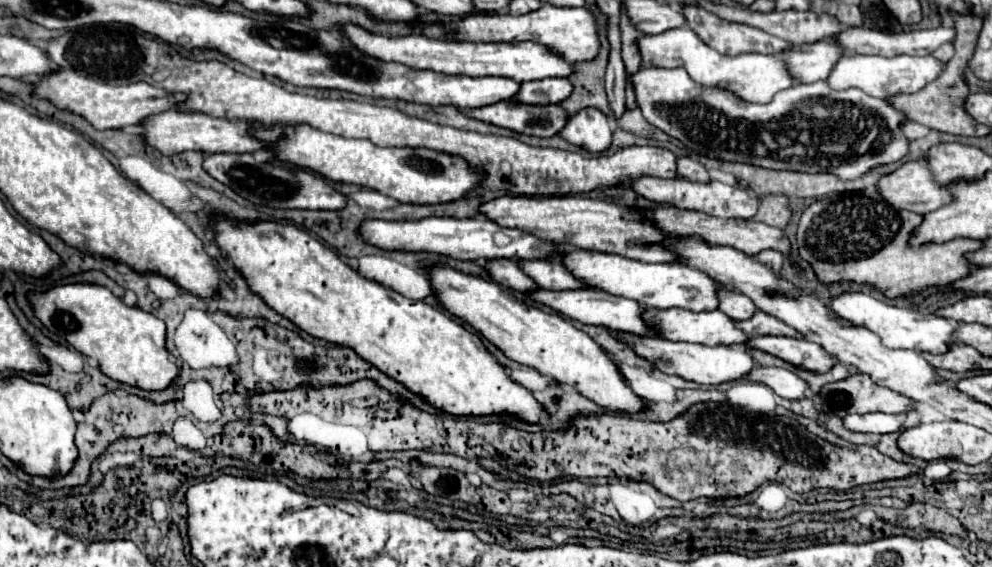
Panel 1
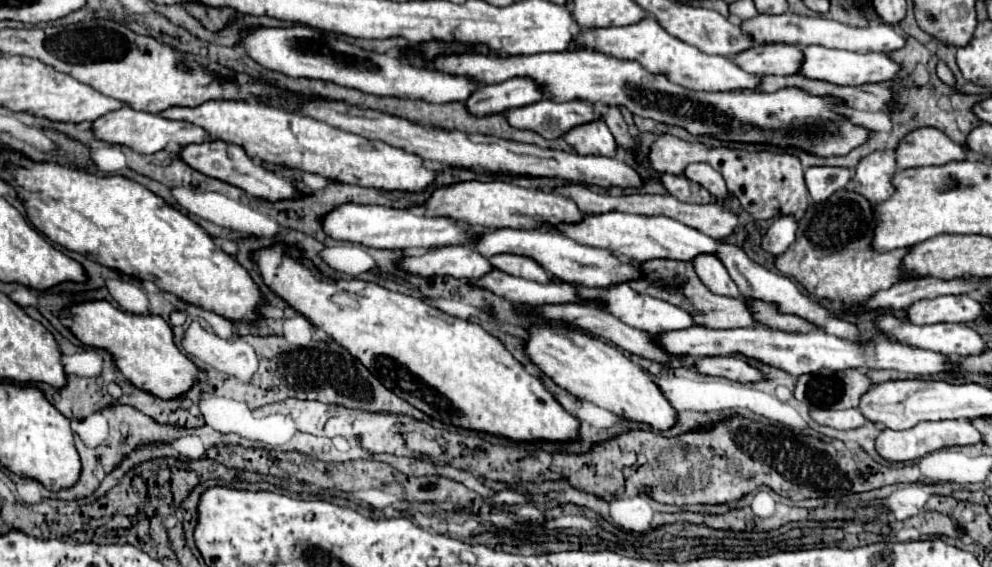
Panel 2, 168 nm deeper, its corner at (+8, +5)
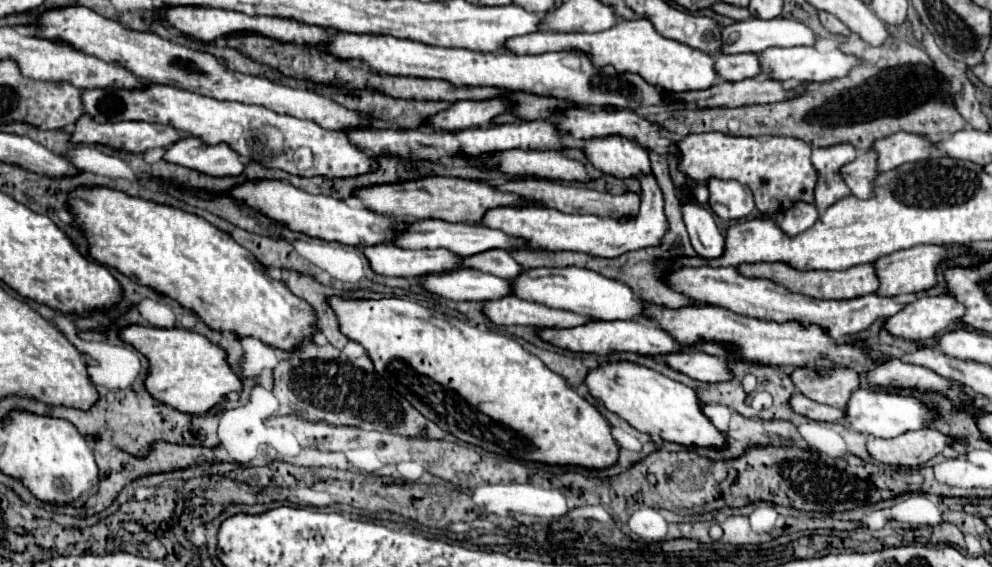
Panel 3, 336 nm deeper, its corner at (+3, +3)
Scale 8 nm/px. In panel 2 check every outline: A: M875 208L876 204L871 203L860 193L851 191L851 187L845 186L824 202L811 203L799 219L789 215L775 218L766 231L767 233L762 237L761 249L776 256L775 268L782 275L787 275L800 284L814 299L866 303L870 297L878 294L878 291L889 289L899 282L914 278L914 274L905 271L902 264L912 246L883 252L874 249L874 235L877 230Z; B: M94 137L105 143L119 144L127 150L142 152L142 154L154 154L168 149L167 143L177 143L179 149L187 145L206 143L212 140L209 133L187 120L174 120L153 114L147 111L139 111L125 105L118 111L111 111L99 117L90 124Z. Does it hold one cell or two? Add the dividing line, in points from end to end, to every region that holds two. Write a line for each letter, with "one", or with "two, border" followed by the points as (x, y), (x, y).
A: two, border (798, 219), (794, 239), (783, 252), (776, 256)
B: one

